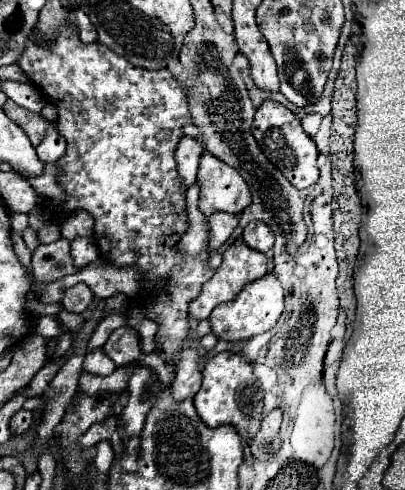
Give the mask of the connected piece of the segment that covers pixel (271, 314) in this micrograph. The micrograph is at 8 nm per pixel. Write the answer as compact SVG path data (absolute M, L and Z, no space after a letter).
M268 273L266 277L252 281L250 285L246 285L240 295L224 305L218 305L212 315L210 315L210 323L212 323L212 333L224 341L242 341L242 339L250 339L254 335L260 335L264 331L270 331L278 317L284 311L284 297L282 297L282 287L280 281L276 279L274 273Z

